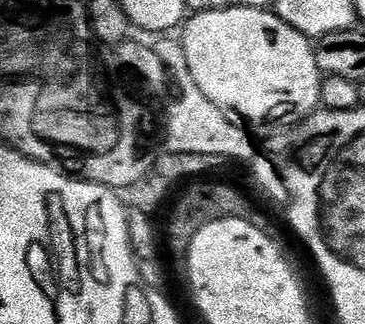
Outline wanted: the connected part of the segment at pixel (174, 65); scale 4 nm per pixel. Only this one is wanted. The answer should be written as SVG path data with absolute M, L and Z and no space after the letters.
M159 39L154 42L157 55L163 60L173 78L179 84L179 98L167 109L167 145L168 153L188 153L189 155L213 155L220 159L228 157L231 161L254 162L257 156L257 145L254 145L252 134L242 124L236 123L227 114L222 113L197 87L193 75L187 66L185 51L178 40Z

